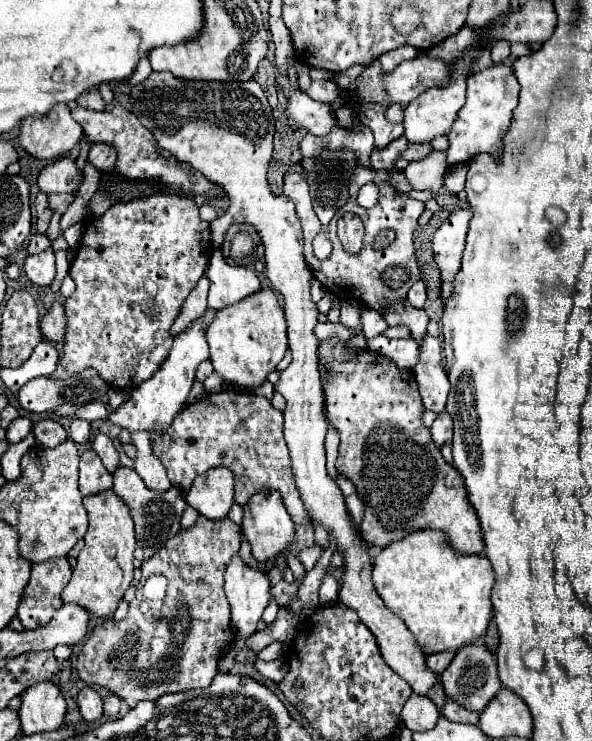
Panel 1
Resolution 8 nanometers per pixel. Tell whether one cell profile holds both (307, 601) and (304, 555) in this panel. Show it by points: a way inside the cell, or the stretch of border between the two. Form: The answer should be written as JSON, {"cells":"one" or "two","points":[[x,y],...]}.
{"cells":"two","points":[[309,567],[317,565],[317,562],[319,562],[321,556],[326,552],[326,549]]}

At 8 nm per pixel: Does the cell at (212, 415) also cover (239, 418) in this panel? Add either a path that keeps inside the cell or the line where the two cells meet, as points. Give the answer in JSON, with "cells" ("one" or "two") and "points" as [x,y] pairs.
{"cells":"one","points":[[222,426]]}

